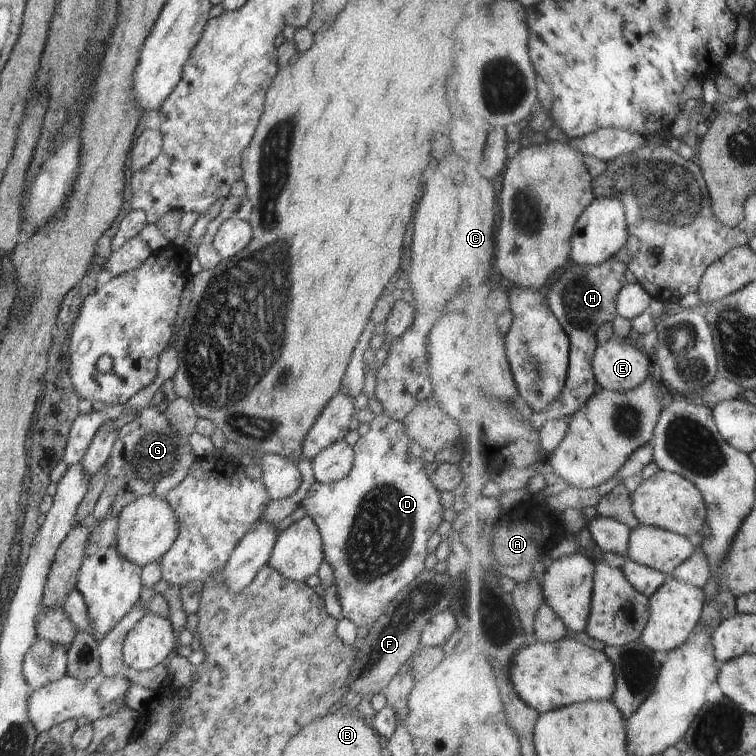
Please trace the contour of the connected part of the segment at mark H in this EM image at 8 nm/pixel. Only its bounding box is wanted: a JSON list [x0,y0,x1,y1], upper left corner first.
[530,257,629,431]

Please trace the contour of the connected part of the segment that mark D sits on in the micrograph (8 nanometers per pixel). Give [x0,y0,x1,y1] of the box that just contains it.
[300,412,449,632]

